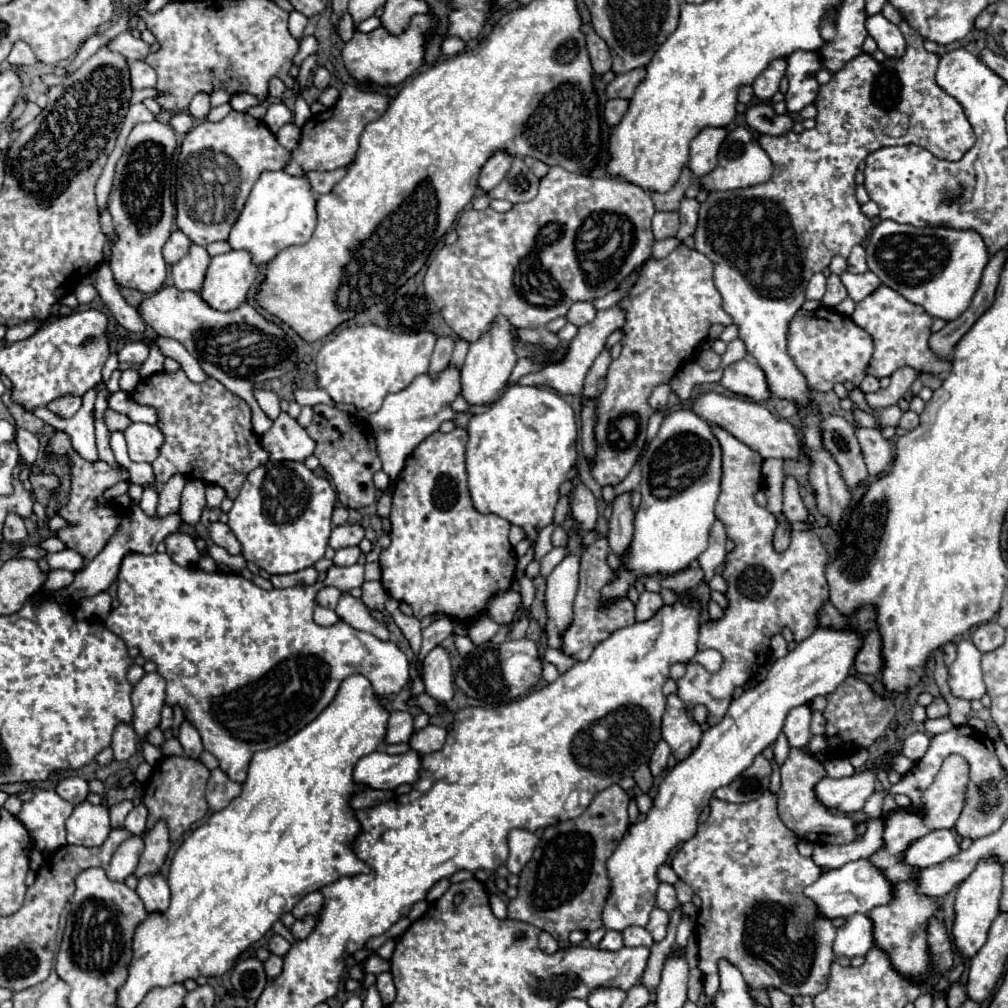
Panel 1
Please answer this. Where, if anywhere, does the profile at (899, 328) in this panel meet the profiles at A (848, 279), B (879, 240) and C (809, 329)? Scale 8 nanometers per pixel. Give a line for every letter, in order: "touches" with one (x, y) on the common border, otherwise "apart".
A: touches (869, 294)
B: touches (909, 300)
C: touches (870, 336)

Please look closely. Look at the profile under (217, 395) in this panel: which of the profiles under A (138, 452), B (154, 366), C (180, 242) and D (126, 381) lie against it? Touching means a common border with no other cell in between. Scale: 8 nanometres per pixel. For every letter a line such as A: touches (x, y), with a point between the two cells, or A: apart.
A: touches (161, 444)
B: touches (152, 374)
C: apart
D: touches (135, 386)

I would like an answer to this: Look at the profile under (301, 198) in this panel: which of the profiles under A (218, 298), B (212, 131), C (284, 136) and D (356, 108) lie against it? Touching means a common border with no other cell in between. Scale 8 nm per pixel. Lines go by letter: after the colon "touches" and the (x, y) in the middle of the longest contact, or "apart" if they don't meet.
A: touches (248, 254)
B: touches (248, 196)
C: apart
D: touches (292, 175)

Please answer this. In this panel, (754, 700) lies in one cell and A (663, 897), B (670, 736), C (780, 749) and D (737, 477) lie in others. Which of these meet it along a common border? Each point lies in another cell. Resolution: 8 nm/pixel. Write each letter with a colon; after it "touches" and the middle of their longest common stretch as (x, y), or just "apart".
A: touches (655, 893)
B: touches (692, 749)
C: touches (776, 739)
D: touches (724, 714)

